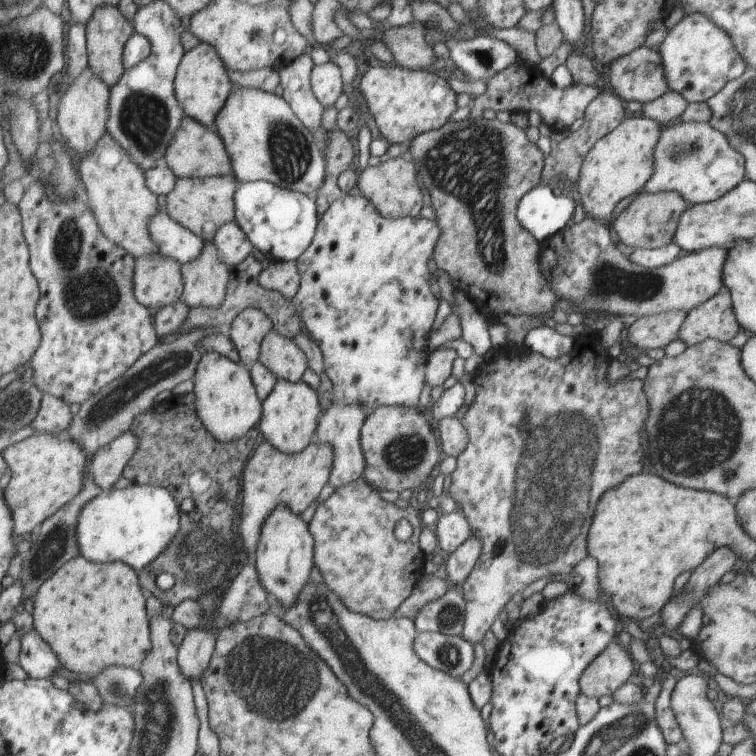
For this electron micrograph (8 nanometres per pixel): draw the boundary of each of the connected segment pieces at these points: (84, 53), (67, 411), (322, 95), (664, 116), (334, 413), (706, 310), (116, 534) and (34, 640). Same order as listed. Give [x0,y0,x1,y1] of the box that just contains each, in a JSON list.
[[68,22,91,80],[32,394,74,435],[310,61,343,108],[643,90,688,125],[316,402,367,490],[680,290,740,345],[78,483,182,573],[19,629,64,681]]

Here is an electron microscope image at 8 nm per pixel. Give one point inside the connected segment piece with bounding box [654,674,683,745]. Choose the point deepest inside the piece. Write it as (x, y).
(665, 718)

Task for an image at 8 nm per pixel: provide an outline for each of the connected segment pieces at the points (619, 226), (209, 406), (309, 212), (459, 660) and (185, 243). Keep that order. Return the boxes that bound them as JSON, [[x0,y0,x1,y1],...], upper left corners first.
[[613,192,692,250],[194,350,264,446],[236,180,319,262],[415,632,474,678],[150,210,206,263]]

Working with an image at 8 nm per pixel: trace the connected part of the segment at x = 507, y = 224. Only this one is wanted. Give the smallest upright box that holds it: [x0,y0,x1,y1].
[407,117,556,319]

